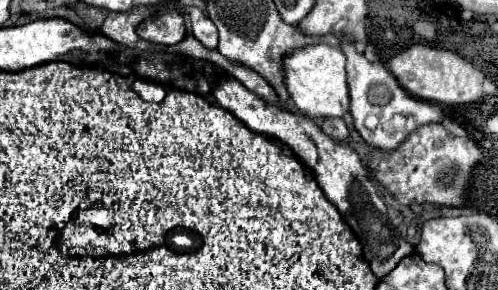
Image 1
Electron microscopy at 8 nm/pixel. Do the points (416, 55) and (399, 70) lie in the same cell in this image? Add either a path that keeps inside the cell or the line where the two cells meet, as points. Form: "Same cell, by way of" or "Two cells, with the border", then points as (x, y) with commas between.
Same cell, by way of (407, 64)

